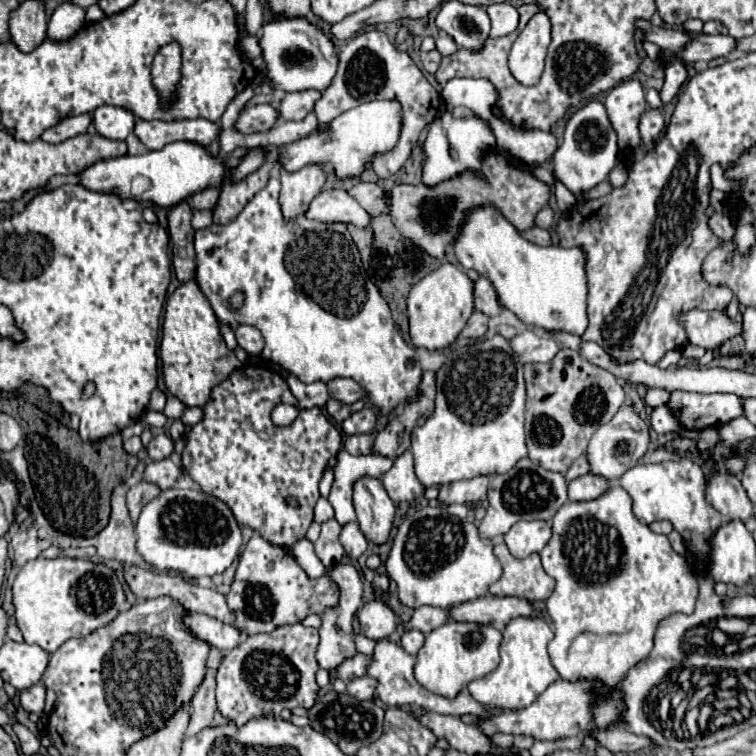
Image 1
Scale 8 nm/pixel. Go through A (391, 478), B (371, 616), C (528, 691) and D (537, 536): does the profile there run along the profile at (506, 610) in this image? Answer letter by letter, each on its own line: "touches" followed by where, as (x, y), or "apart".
A: apart
B: apart
C: touches (521, 616)
D: apart

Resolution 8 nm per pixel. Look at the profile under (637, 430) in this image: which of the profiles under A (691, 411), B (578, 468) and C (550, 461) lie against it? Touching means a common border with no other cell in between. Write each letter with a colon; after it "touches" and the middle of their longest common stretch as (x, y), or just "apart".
A: apart
B: touches (588, 461)
C: touches (599, 426)

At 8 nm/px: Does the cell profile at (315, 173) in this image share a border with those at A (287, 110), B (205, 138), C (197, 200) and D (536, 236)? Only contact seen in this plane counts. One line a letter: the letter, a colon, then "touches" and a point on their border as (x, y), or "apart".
A: apart
B: apart
C: apart
D: apart

